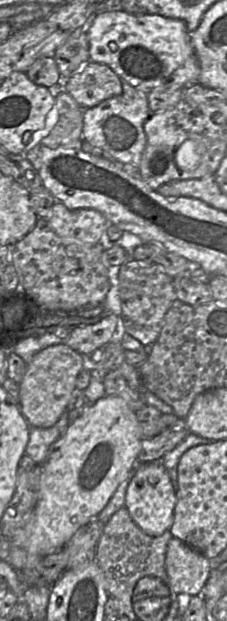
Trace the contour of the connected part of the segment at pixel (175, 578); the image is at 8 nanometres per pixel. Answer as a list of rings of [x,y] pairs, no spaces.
[[[172,537],[167,545],[165,567],[174,591],[183,600],[200,596],[210,575],[210,559]]]

